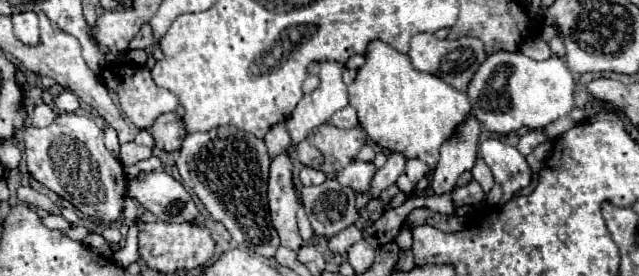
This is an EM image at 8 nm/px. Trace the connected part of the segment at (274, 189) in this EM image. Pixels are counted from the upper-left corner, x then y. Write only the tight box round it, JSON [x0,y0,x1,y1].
[268,152,304,250]

